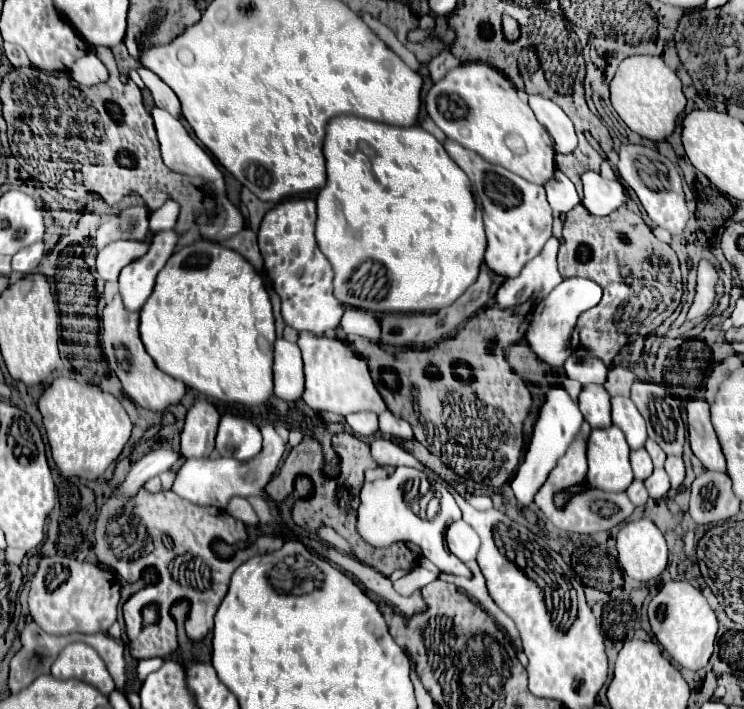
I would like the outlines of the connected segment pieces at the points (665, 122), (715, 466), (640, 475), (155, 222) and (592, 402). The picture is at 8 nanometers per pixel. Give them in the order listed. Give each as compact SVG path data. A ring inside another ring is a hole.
M634 55L620 63L612 83L610 83L610 99L612 107L620 115L620 119L638 135L650 141L664 141L676 129L676 119L686 107L686 97L682 91L680 77L660 59L652 55ZM626 101L646 101L648 109L640 109L640 105L628 105Z
M688 401L688 429L690 429L690 447L702 465L710 471L726 471L726 459L720 449L716 431L710 421L710 405L706 401Z
M636 449L630 453L630 463L632 463L632 471L634 471L634 479L648 479L652 473L652 459L648 455L646 449Z
M166 201L158 211L150 213L150 231L160 233L160 231L174 228L178 219L178 203Z
M586 385L578 397L580 411L592 427L610 427L610 395L602 385Z

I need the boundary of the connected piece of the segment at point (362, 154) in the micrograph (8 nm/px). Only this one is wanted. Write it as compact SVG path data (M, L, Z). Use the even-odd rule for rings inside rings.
M340 115L330 119L326 127L324 157L328 183L316 197L316 241L334 267L334 297L342 305L370 309L372 313L428 313L452 305L466 293L484 263L486 233L482 209L472 195L468 175L446 155L442 143L418 125L392 127L354 115ZM368 259L384 269L386 295L380 295L384 281L372 281L374 271L370 273L370 283L350 285L356 269Z

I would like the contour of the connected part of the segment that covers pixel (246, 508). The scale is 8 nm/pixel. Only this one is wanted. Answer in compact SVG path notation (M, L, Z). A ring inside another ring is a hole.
M232 497L226 507L226 513L232 515L234 519L242 521L244 525L258 525L258 517L256 517L252 505L248 503L248 499L244 499L244 497Z

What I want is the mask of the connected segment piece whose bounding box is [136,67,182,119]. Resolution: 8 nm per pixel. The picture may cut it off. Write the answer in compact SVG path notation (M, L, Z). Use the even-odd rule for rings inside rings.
M138 67L136 71L138 71L138 75L142 77L144 85L150 89L150 93L152 93L152 97L154 97L154 105L156 105L156 107L162 107L162 109L168 111L172 117L180 119L180 117L182 117L182 109L180 109L180 101L178 101L176 93L174 93L166 83L162 83L152 71L148 71L148 69L144 69L144 67Z

